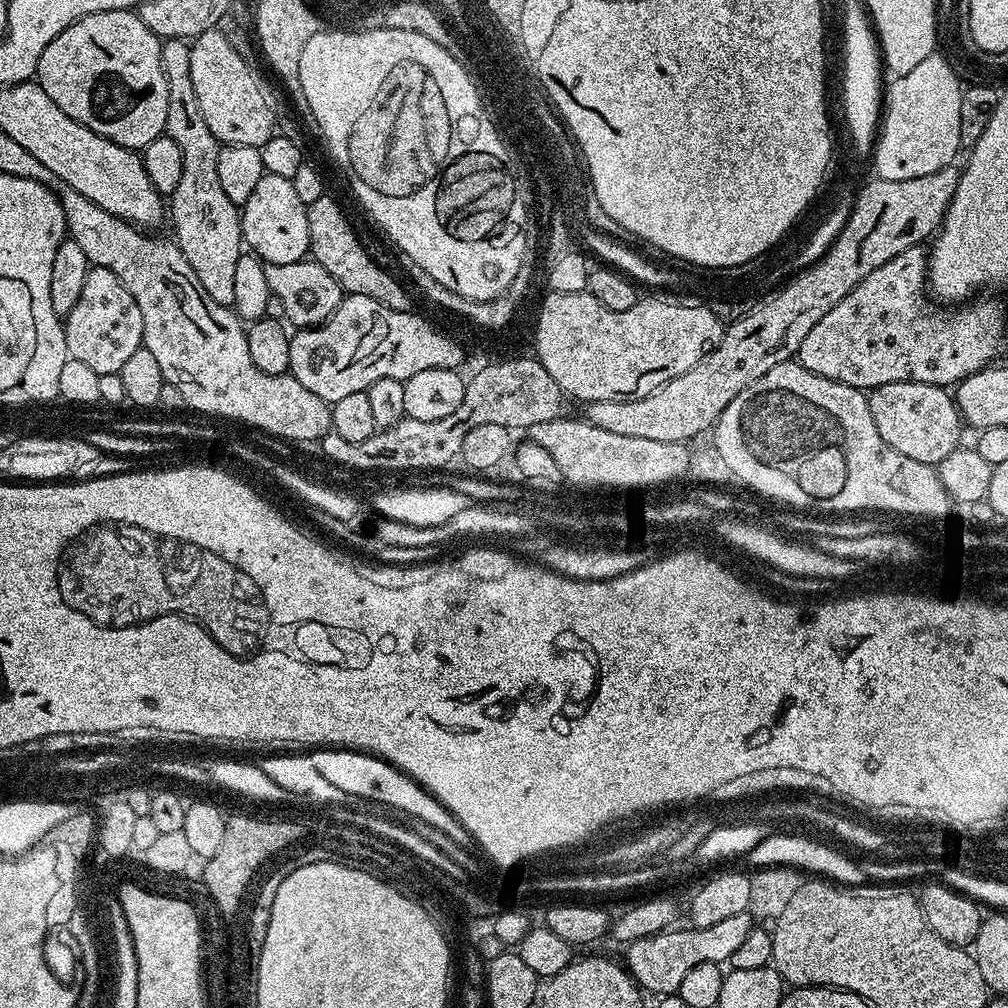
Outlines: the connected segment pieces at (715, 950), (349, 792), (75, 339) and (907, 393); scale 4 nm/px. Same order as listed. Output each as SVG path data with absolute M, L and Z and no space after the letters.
M743 912L717 922L714 926L705 928L685 926L681 932L676 932L677 930L655 932L653 936L635 940L627 945L626 971L645 993L656 992L655 994L660 996L679 993L682 980L688 971L699 963L723 965L730 958L730 954L738 950L739 944L746 938L746 934L750 934L752 927L754 927L752 916L748 912Z
M320 748L313 751L309 757L315 775L321 775L334 786L340 787L347 797L364 798L386 804L400 810L402 814L420 817L427 825L432 825L446 834L458 847L467 849L473 847L472 836L453 818L452 812L413 778L386 760L369 753L345 748Z
M89 267L82 294L74 302L74 310L63 321L69 357L90 366L100 376L120 373L134 350L144 342L144 323L138 303L129 290L109 269Z
M913 380L890 382L871 389L867 398L870 418L874 420L878 434L882 434L882 442L898 450L898 454L936 466L942 458L946 458L946 454L961 447L960 411L956 409L953 393L941 385Z

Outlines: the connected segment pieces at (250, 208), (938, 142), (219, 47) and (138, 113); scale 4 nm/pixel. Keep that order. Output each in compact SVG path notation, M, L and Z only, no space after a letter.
M265 174L262 182L258 182L258 186L254 186L250 198L246 198L246 202L242 206L240 214L240 234L245 245L248 244L253 253L259 256L265 264L289 264L290 262L298 262L305 259L309 255L308 246L308 210L302 202L302 198L298 198L291 179L286 177L278 177Z
M926 62L891 82L886 88L886 107L874 144L875 175L882 180L922 178L922 174L934 174L934 170L949 167L955 161L952 159L956 151L962 148L958 130L962 98L936 94L934 70L926 70Z
M220 30L204 32L191 41L190 78L198 94L198 106L202 106L202 118L206 118L210 134L214 134L221 145L237 144L261 149L277 131L278 117L268 105L251 66Z
M110 10L109 12L95 12L89 16L83 16L80 20L75 20L69 28L62 30L62 34L55 36L55 38L44 47L36 63L36 75L34 80L35 83L39 84L42 90L46 90L50 102L54 106L58 106L58 110L62 110L62 114L74 118L74 122L78 122L82 126L94 130L94 134L98 134L118 146L131 148L133 150L142 150L150 142L154 142L154 138L165 135L164 127L166 126L166 112L170 106L170 90L168 89L168 79L164 73L162 52L161 38L147 28L146 22L141 20L135 11Z

